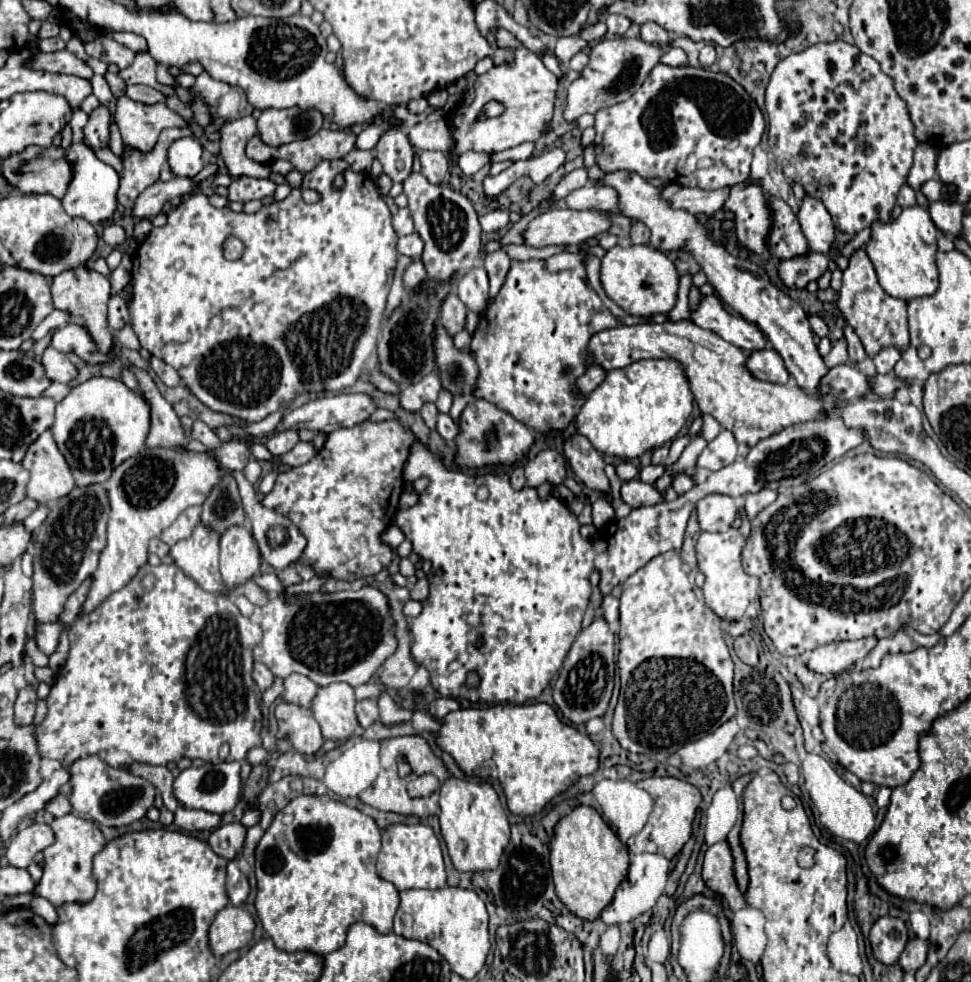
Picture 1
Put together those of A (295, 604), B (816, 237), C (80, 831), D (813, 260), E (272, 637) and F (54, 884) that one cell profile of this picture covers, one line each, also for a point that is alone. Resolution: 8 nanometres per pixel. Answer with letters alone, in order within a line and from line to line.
A E
B
C F
D

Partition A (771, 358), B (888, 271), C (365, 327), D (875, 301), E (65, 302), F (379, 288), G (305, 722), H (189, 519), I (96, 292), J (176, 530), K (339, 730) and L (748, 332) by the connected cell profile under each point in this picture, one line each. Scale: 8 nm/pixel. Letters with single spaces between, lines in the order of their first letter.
A
B
C F
D
E I
G
H J
K
L

